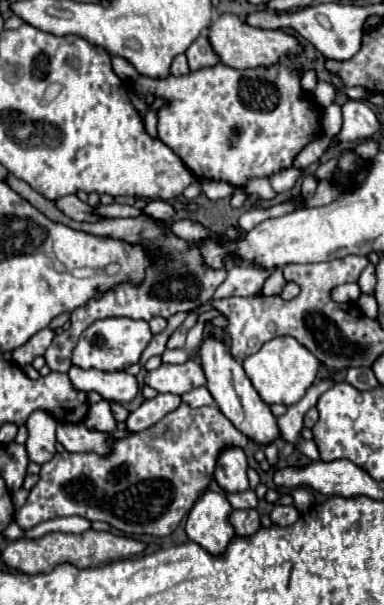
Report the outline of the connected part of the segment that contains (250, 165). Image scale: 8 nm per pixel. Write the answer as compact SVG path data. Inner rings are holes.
M219 64L179 78L169 76L165 80L141 76L137 80L137 90L167 100L167 106L159 110L159 138L175 150L175 154L199 180L225 180L239 188L253 176L271 176L283 168L291 168L297 152L321 134L321 112L305 98L299 86L299 74L289 70L287 64L275 64L273 68L259 70L237 70Z

